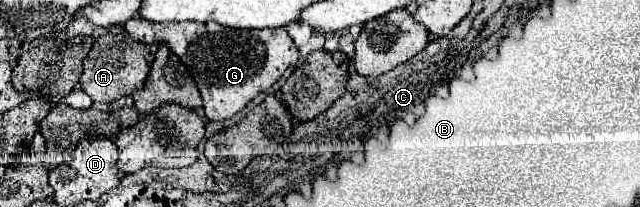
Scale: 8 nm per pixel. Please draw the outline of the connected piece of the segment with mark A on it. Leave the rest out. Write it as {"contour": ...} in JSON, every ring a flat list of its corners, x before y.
{"contour":[[119,30,109,32,93,44,93,50,83,60,83,74,79,82,95,102,115,102,143,88,155,52,157,44,141,44,133,38,127,38,127,34,121,34]]}

